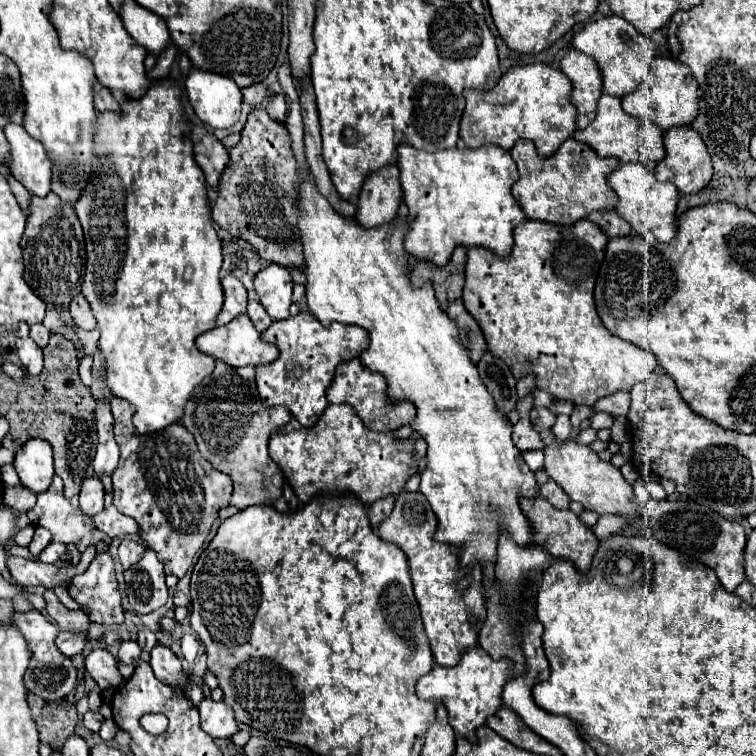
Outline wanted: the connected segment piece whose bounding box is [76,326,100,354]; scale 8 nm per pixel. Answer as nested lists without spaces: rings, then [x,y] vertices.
[[[97,326],[91,332],[86,332],[86,330],[76,328],[76,332],[80,334],[80,340],[82,340],[82,344],[84,344],[86,354],[94,354],[94,352],[96,352],[96,342],[98,342],[98,336],[100,336],[99,327]]]

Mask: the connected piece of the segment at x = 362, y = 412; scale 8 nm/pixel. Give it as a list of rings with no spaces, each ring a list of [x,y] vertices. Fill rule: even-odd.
[[[354,358],[350,362],[342,362],[336,368],[334,380],[332,380],[330,388],[326,390],[326,398],[328,398],[328,402],[334,402],[334,404],[350,404],[366,428],[376,430],[376,432],[388,432],[388,430],[396,430],[396,428],[408,424],[416,416],[416,408],[408,402],[390,404],[390,400],[386,396],[386,388],[388,388],[386,378],[382,374],[368,372],[360,364],[360,360]]]

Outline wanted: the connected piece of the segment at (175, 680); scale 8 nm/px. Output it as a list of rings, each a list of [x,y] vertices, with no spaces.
[[[158,644],[152,650],[150,664],[152,664],[152,670],[158,676],[158,680],[164,680],[164,684],[186,684],[184,676],[180,676],[182,664],[180,664],[178,656],[170,648]]]

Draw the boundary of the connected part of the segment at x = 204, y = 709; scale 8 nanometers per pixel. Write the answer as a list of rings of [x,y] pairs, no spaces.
[[[204,698],[198,706],[198,712],[202,730],[212,738],[230,738],[238,732],[234,712],[224,702],[214,702],[210,698]]]

